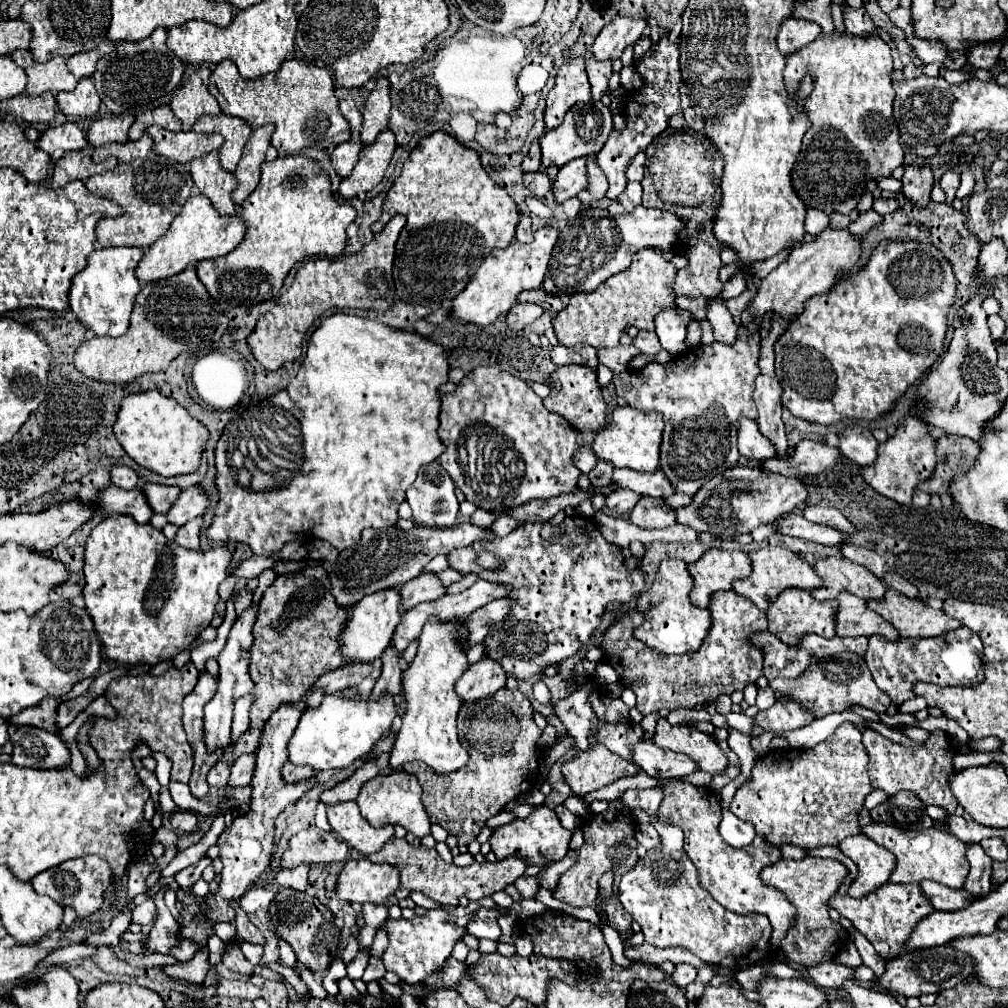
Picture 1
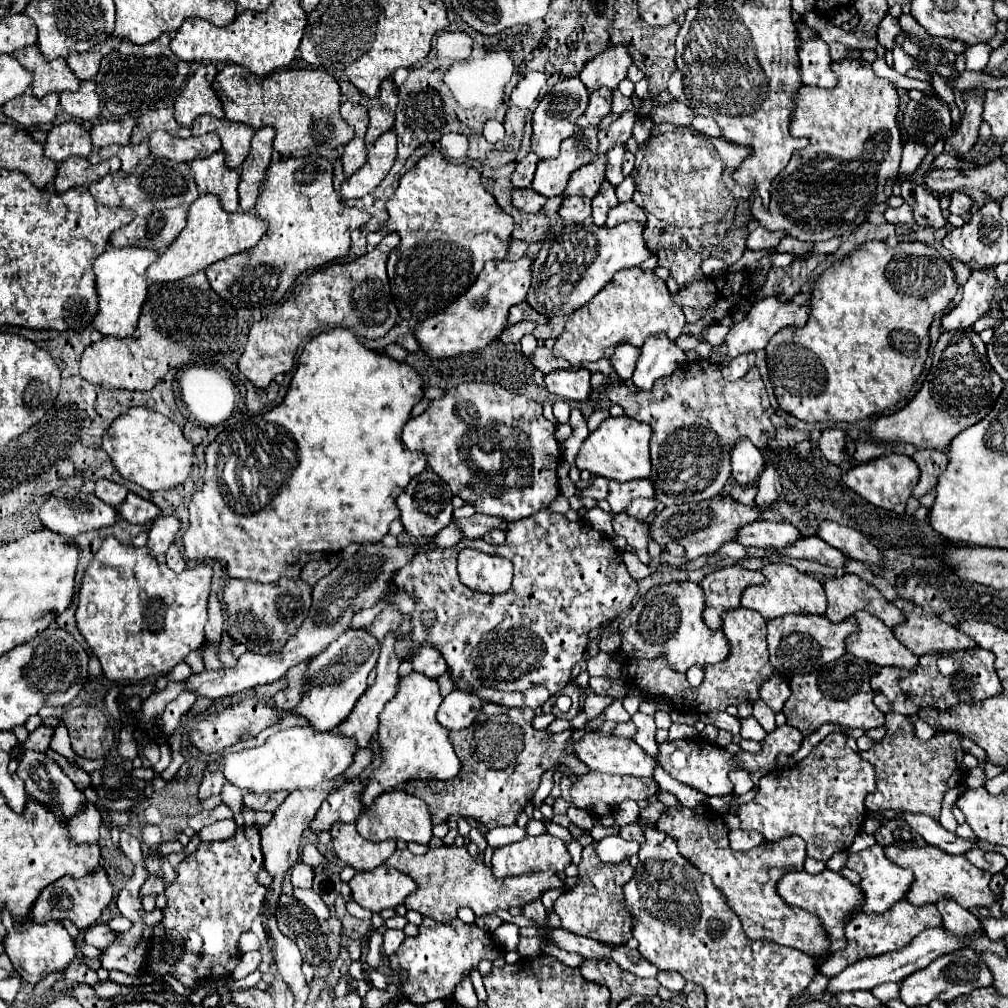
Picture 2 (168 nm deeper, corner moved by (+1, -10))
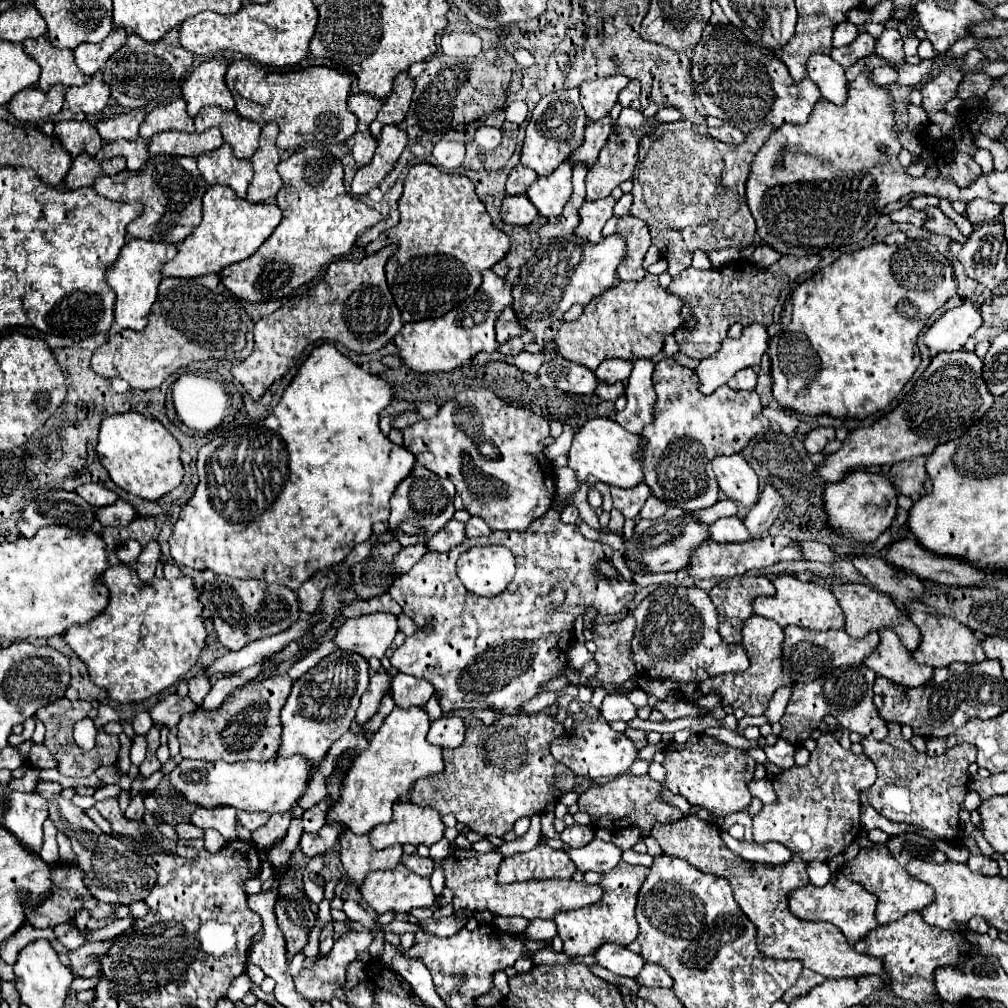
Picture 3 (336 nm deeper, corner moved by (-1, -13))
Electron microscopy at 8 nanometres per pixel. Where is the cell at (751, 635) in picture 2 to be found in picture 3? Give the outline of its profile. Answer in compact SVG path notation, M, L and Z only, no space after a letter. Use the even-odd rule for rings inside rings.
M757 614L751 616L751 620L747 620L747 624L743 626L743 648L751 656L751 668L747 672L707 678L705 682L699 684L701 692L703 694L717 692L723 698L723 706L743 708L749 716L763 716L773 692L785 684L785 674L783 674L783 664L781 664L783 640L785 640L785 634L779 624Z

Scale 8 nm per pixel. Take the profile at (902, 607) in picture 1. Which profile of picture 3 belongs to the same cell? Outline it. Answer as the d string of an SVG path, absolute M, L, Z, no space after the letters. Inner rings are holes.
M917 608L909 610L909 618L921 630L921 636L923 636L919 648L913 652L913 658L919 664L927 664L927 666L933 666L933 668L945 668L945 666L949 666L953 662L979 664L979 662L985 660L985 654L981 650L981 640L975 636L973 630L969 630L967 626L963 626L955 618L927 614L927 612L917 610Z

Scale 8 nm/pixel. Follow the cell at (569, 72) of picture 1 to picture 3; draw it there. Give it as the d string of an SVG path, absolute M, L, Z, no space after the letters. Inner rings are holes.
M579 90L553 92L543 96L527 124L527 136L521 148L521 164L535 170L537 176L549 176L563 160L567 160L583 140L583 130L587 126L587 118L583 116L583 108L579 104Z

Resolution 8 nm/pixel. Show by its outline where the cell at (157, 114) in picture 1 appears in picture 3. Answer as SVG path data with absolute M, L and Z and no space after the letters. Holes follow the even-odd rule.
M177 98L167 106L159 106L151 110L141 124L141 136L151 138L153 134L165 132L165 130L181 130L181 132L195 132L193 118L185 110L185 100Z

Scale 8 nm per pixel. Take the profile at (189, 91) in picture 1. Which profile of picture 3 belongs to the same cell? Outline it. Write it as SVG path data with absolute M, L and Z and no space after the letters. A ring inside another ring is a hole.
M211 58L201 62L189 78L183 82L183 98L187 102L189 116L197 116L203 106L221 106L233 110L233 96L225 84L227 60Z

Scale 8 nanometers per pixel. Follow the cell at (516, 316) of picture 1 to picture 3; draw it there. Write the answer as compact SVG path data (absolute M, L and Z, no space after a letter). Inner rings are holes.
M525 332L523 336L515 336L515 338L507 340L505 344L501 344L501 346L499 346L499 352L501 352L501 354L507 354L507 356L515 356L515 354L523 352L525 344L529 344L529 342L533 342L533 340L535 340L535 336L533 336L531 332Z

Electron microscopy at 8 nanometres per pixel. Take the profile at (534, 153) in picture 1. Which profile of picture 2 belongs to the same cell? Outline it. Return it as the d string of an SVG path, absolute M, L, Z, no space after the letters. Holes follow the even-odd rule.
M529 153L525 159L521 159L517 163L517 169L511 175L511 181L515 187L531 187L531 181L533 181L533 175L537 169L537 161L539 161L539 157L535 153Z

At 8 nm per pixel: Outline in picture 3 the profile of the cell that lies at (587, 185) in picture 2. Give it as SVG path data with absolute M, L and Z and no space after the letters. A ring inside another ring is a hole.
M653 118L653 120L647 120L643 126L633 128L633 130L627 128L627 126L613 126L613 132L611 132L607 144L601 148L597 166L587 172L587 198L589 198L589 200L601 200L601 198L609 196L615 186L619 186L621 182L625 182L625 180L629 180L629 178L633 176L633 168L635 168L637 158L639 158L637 148L639 148L641 138L643 138L645 134L655 132L655 128L661 126L661 124L663 124L661 120Z

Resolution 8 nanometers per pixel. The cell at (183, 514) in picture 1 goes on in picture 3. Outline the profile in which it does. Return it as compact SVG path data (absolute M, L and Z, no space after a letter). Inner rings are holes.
M153 540L149 542L143 552L139 554L137 558L137 564L135 564L135 572L139 574L139 580L143 584L151 582L153 576L155 576L155 568L157 568L157 562L161 560L161 550L159 550L159 544Z

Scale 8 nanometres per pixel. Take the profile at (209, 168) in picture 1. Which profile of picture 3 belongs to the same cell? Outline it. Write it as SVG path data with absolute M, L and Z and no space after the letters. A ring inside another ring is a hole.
M223 144L217 150L197 156L197 162L199 162L199 170L209 186L225 184L225 186L233 188L239 198L245 198L247 186L253 178L251 160L237 158L233 154L231 146Z

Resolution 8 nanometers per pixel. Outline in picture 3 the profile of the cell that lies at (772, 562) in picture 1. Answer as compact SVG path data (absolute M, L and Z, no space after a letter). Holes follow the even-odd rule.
M777 576L773 580L777 594L773 598L759 598L755 600L753 608L755 614L775 620L779 626L787 628L791 626L801 626L801 628L809 628L809 630L839 630L845 624L845 614L841 610L841 606L837 604L831 588L815 584L815 582L801 582L793 576Z

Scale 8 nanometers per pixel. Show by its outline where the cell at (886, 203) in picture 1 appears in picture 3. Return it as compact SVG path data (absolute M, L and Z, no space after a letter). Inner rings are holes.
M911 206L901 208L897 212L891 212L889 216L891 216L893 222L909 222L913 226L923 226L923 222L925 222L925 212L919 212L915 208L911 208Z

